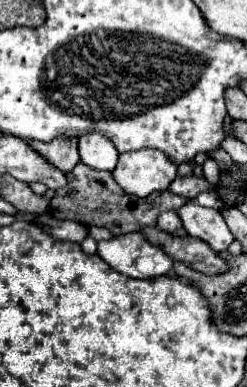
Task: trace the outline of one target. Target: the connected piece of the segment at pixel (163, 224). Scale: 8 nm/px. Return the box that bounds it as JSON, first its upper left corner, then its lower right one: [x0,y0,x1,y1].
[156,211,182,233]

